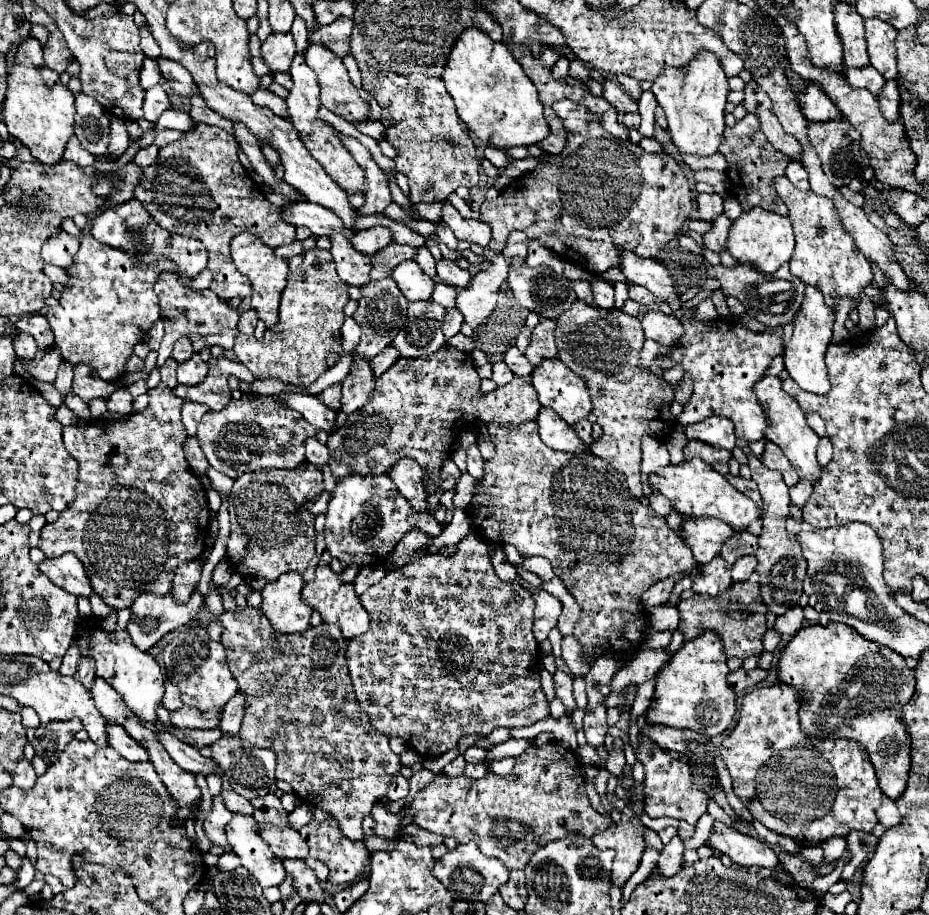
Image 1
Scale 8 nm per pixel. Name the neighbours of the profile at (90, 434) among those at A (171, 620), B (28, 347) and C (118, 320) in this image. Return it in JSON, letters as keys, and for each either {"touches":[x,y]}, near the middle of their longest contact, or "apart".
{"A":{"touches":[146,593]},"B":"apart","C":"apart"}

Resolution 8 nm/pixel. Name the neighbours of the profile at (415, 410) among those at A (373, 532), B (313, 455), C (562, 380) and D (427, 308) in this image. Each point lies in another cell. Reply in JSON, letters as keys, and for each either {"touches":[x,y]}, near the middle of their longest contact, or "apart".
{"A":{"touches":[362,474]},"B":{"touches":[328,454]},"C":{"touches":[535,391]},"D":{"touches":[422,355]}}

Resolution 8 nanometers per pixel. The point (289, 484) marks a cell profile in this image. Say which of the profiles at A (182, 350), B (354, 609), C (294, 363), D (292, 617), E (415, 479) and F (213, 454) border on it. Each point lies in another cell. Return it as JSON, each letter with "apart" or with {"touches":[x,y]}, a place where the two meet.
{"A":"apart","B":{"touches":[314,573]},"C":"apart","D":{"touches":[284,573]},"E":"apart","F":{"touches":[270,468]}}

